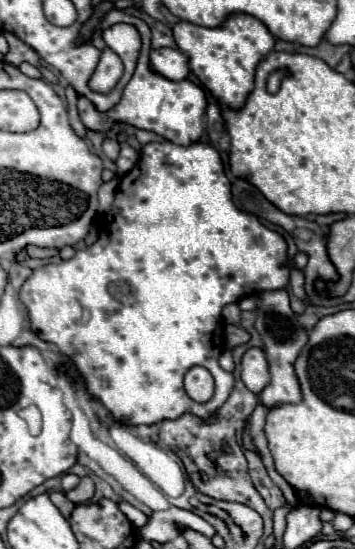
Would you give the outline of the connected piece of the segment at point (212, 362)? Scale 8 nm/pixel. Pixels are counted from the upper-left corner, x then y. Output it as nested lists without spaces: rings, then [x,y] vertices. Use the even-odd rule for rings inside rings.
[[[150,142],[142,148],[142,156],[138,160],[138,164],[134,166],[134,172],[130,170],[118,184],[116,190],[116,198],[114,204],[106,215],[107,227],[105,232],[101,232],[98,240],[82,250],[76,250],[76,254],[70,260],[62,260],[58,264],[46,264],[40,266],[36,270],[32,270],[30,278],[24,282],[22,290],[20,290],[20,300],[28,310],[30,316],[30,330],[42,338],[44,342],[52,342],[58,346],[60,354],[66,356],[78,370],[78,374],[82,376],[88,394],[102,402],[106,406],[106,410],[112,414],[112,418],[116,422],[128,424],[128,426],[138,426],[138,424],[156,424],[166,420],[174,420],[180,418],[186,412],[192,412],[200,418],[210,416],[212,412],[216,412],[230,396],[232,388],[234,388],[234,376],[224,372],[218,366],[218,356],[224,350],[224,326],[220,322],[220,312],[222,306],[238,302],[242,296],[248,294],[256,294],[262,290],[278,290],[284,288],[290,282],[290,266],[288,266],[288,244],[284,240],[282,234],[266,228],[258,216],[254,214],[246,214],[242,210],[238,210],[232,202],[232,194],[230,194],[230,182],[226,178],[224,172],[224,164],[220,162],[220,154],[212,144],[206,142],[196,142],[190,146],[178,146],[172,142]],[[192,366],[204,366],[216,380],[216,392],[214,396],[200,404],[194,402],[186,390],[184,390],[184,374],[192,368]]]

